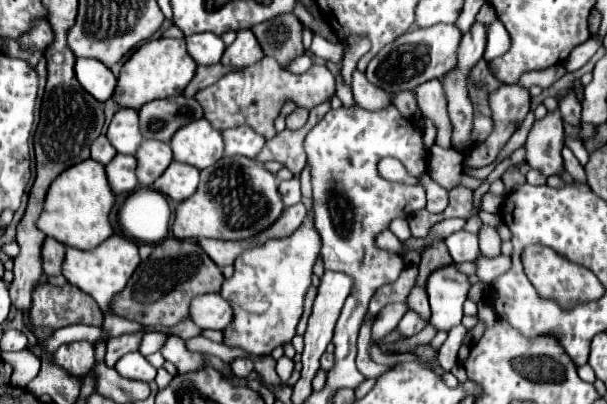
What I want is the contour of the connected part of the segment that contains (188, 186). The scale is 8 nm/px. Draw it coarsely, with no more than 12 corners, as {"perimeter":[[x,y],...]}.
{"perimeter":[[181,162],[153,182],[153,190],[175,202],[199,184],[199,170]]}

